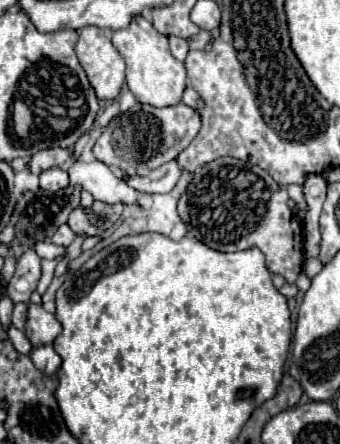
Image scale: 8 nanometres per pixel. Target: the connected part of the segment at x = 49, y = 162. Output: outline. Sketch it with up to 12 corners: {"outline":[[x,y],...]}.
{"outline":[[59,147],[31,155],[27,171],[41,175],[71,161],[69,149]]}

